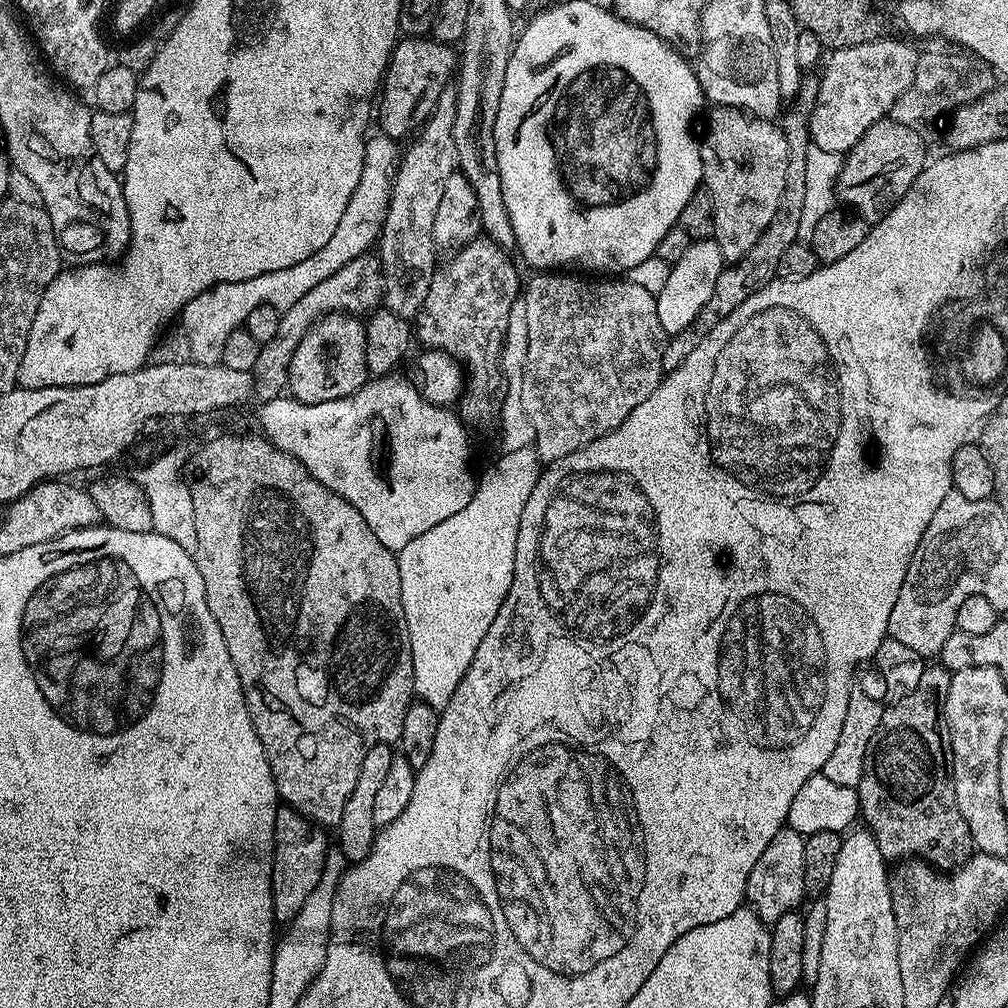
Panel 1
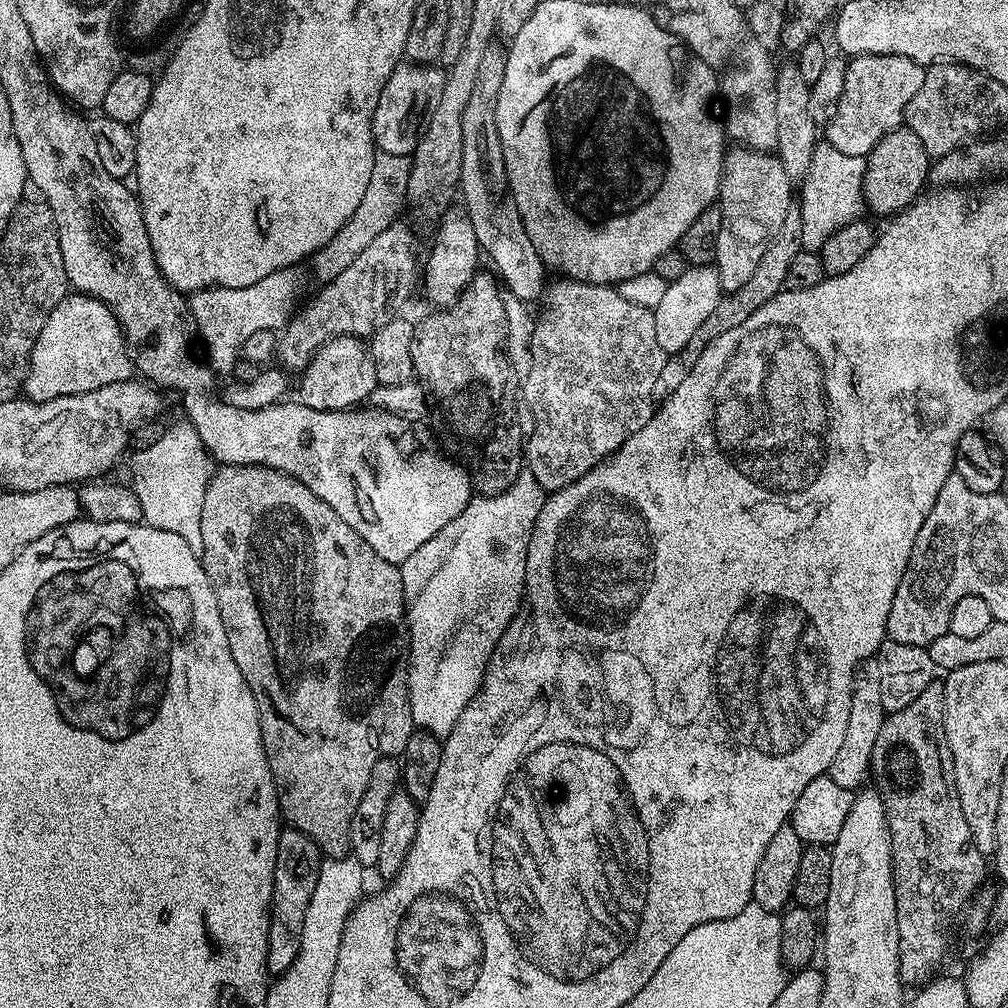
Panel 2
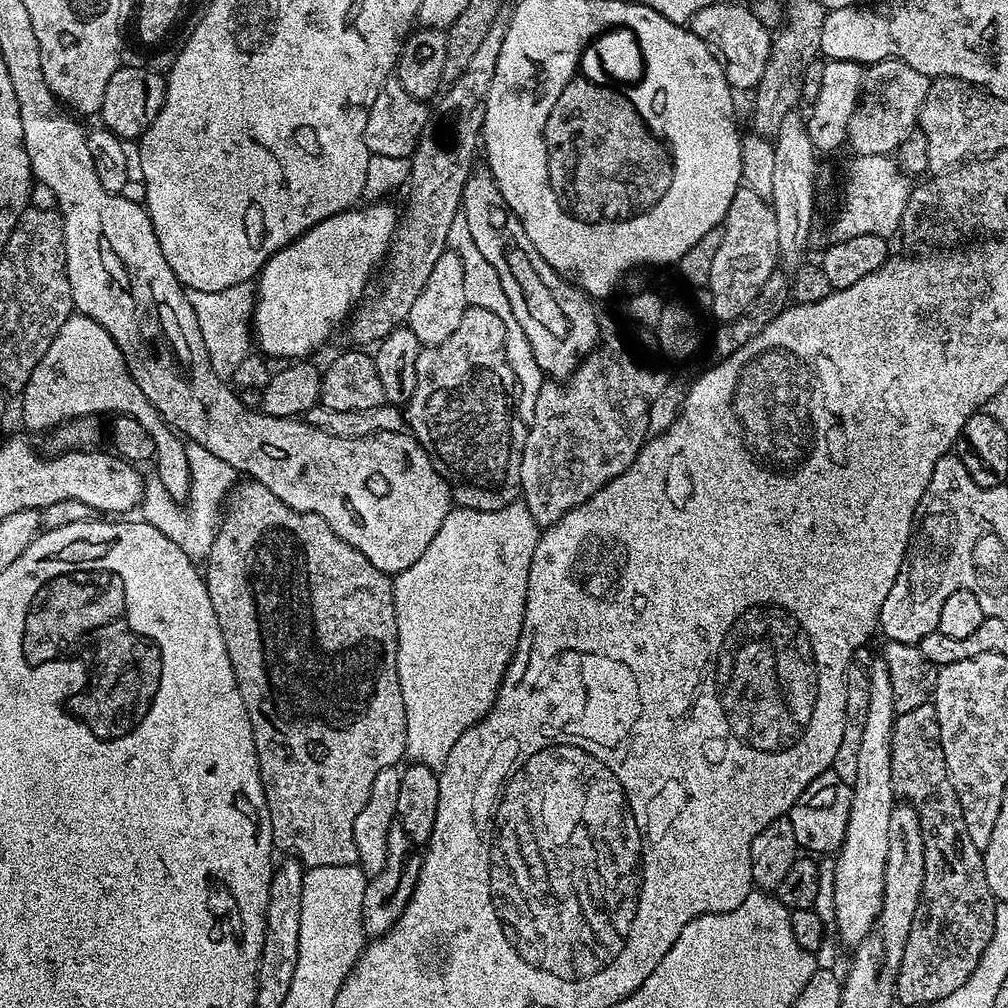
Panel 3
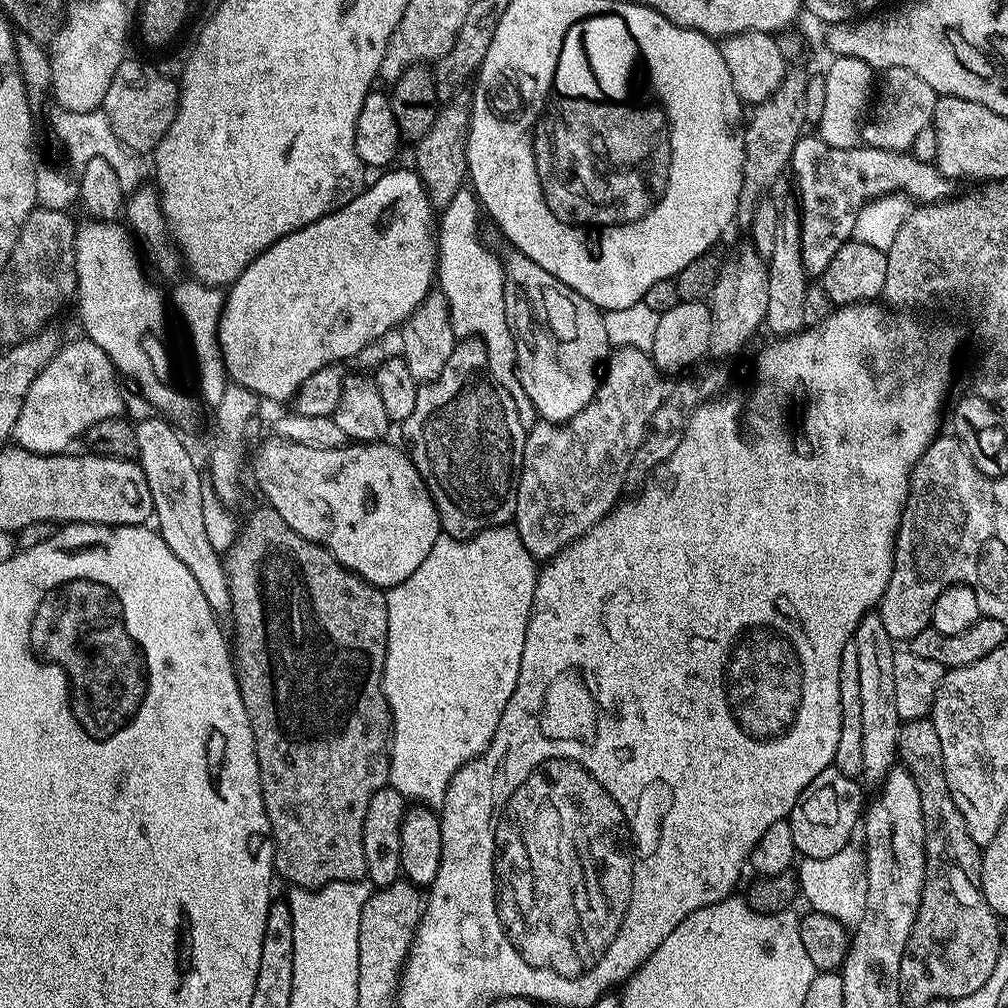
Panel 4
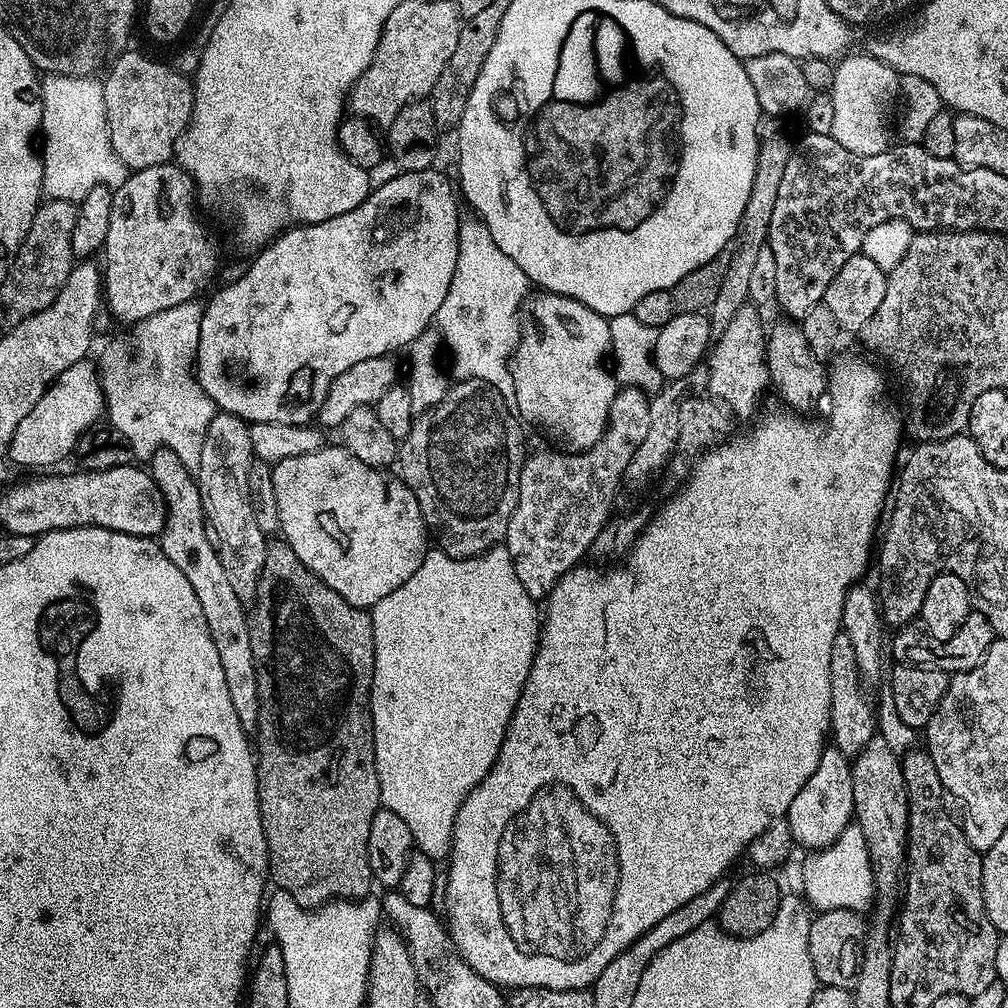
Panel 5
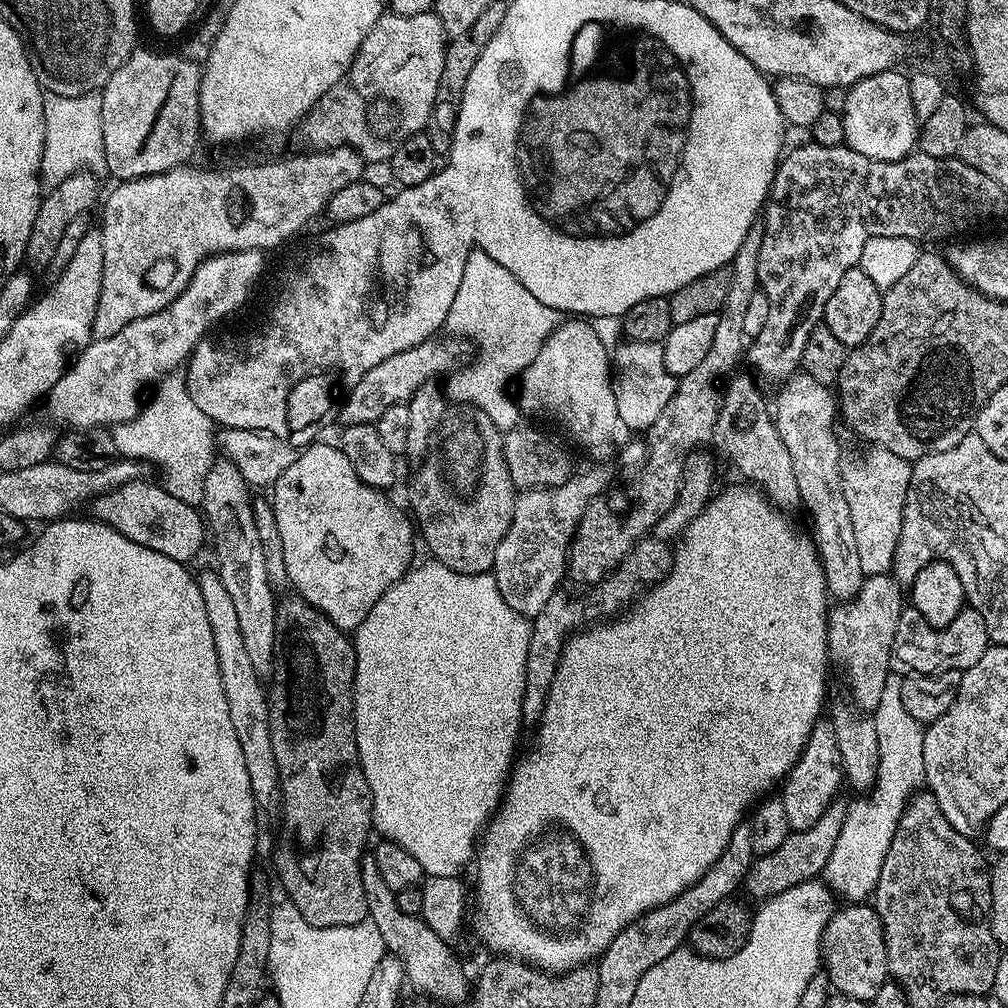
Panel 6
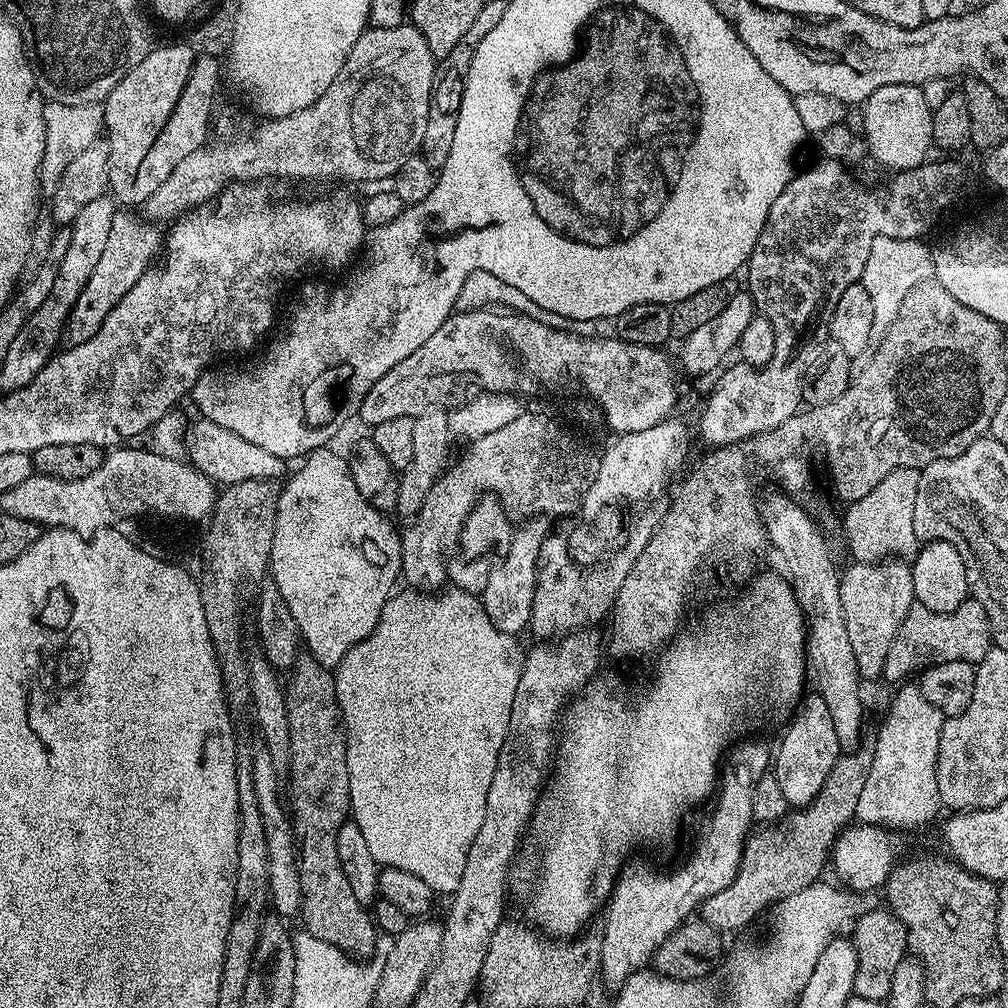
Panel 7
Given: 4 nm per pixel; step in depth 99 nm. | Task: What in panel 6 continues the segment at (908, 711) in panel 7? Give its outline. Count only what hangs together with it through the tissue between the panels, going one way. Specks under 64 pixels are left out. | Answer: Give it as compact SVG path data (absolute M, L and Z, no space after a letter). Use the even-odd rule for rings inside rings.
M889 674L882 690L882 698L878 701L875 712L871 713L874 730L878 730L878 774L874 786L867 794L856 798L860 800L848 804L846 822L842 822L838 842L834 842L834 850L831 851L830 860L826 862L822 873L824 883L844 902L864 902L875 893L878 874L882 874L882 862L886 862L886 850L890 850L890 842L894 842L894 830L898 830L898 822L902 818L904 808L908 801L925 787L922 762L925 725L918 718L913 718L902 703L900 681L899 675Z

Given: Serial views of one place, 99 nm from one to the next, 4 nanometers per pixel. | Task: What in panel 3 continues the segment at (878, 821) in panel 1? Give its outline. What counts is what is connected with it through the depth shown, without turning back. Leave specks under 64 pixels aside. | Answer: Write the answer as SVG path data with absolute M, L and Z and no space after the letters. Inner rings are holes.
M935 703L914 706L914 710L897 715L890 742L890 774L897 797L914 806L924 839L924 893L912 923L910 938L906 938L906 950L902 950L900 973L896 975L896 1000L904 1004L932 1006L946 998L946 994L958 990L958 986L974 974L974 966L978 966L978 958L982 958L982 950L986 950L990 934L994 934L994 910L998 903L990 886L986 886L983 851L970 842L970 834L962 818L962 806L946 770L946 754L942 754Z

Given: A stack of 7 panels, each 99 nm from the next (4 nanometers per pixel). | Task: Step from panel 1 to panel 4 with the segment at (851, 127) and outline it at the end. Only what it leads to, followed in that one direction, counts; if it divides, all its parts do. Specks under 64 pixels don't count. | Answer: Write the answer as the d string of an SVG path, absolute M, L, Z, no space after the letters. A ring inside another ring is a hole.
M890 68L883 76L884 81L881 84L879 81L878 91L874 96L871 119L862 130L862 140L870 148L881 148L887 152L906 152L911 149L918 133L932 127L934 106L938 97L925 80L918 78L918 74L913 74L910 70Z

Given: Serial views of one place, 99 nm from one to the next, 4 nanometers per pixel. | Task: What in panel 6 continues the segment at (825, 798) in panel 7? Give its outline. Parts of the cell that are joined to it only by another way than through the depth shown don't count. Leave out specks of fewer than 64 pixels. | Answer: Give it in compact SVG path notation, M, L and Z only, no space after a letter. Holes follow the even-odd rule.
M837 798L832 805L806 830L789 831L786 842L778 846L778 850L770 850L770 854L756 856L752 868L744 878L743 891L748 891L756 899L763 902L770 896L782 894L782 890L790 890L790 886L798 886L798 882L817 879L823 873L830 853L834 850L834 842L838 842L838 833L842 830L842 822L846 822L848 804Z

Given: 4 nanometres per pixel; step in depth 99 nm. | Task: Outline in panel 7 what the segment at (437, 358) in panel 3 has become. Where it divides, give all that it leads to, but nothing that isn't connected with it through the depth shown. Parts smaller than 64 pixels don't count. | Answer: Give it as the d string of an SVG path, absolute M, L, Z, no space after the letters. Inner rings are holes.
M484 498L477 502L462 526L458 551L451 557L448 566L448 580L451 587L461 588L473 594L484 593L486 582L490 578L493 568L510 550L513 531L513 521L504 511L499 500Z

